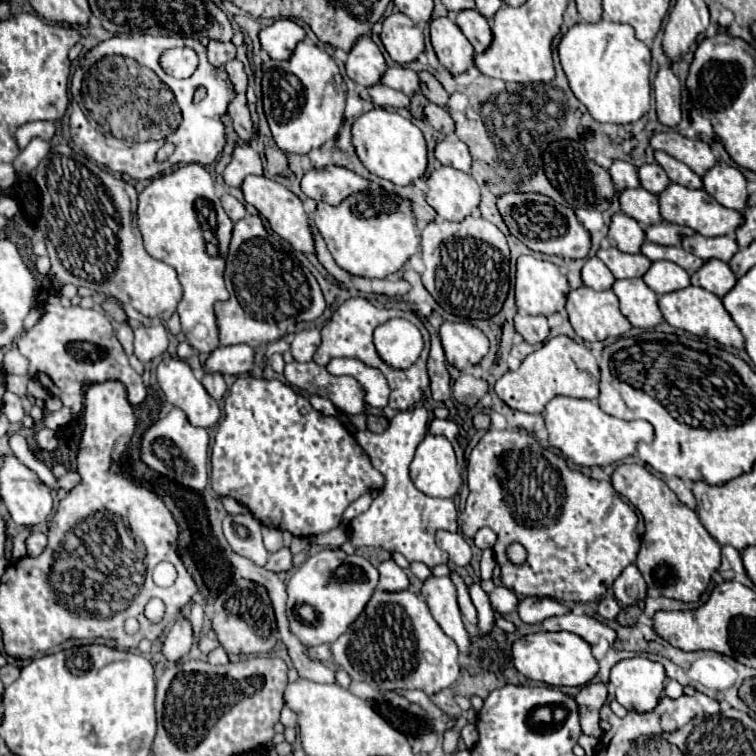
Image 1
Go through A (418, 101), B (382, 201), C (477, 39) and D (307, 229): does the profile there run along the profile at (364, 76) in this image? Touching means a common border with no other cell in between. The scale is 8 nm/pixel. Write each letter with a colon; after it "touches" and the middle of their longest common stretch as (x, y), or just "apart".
A: apart
B: apart
C: apart
D: apart

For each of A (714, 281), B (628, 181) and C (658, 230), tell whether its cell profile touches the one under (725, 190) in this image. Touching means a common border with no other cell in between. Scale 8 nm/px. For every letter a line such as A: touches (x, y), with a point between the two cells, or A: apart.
A: apart
B: apart
C: apart

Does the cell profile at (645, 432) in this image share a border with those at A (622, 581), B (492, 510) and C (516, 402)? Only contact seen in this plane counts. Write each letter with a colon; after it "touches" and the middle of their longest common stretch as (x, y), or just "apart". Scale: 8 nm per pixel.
A: apart
B: touches (558, 452)
C: touches (566, 396)

